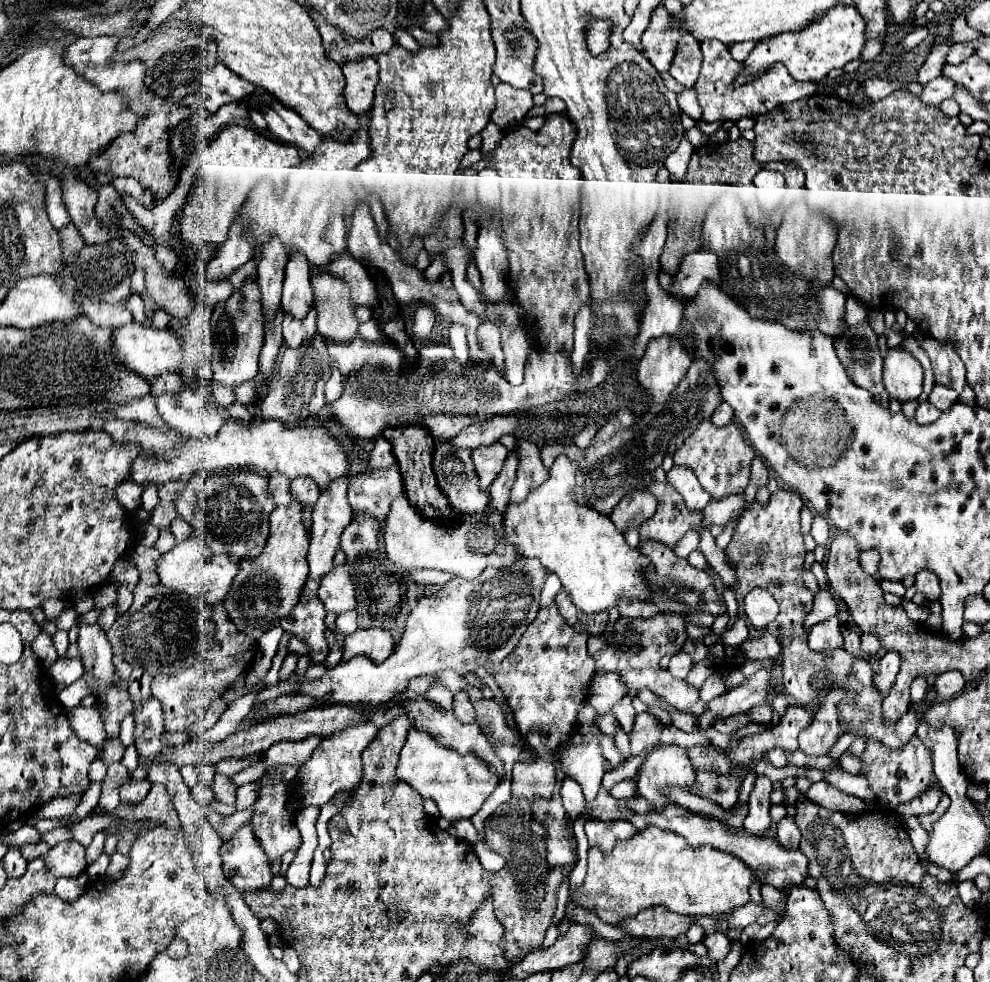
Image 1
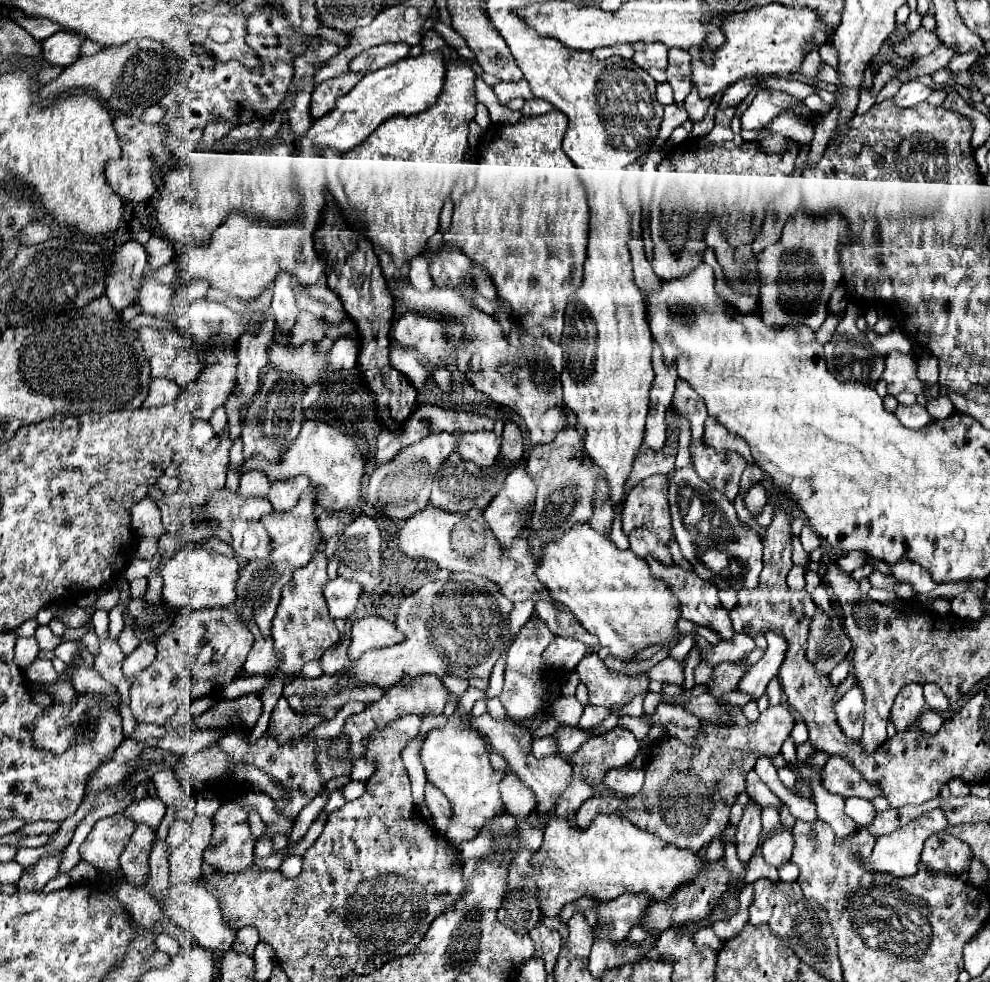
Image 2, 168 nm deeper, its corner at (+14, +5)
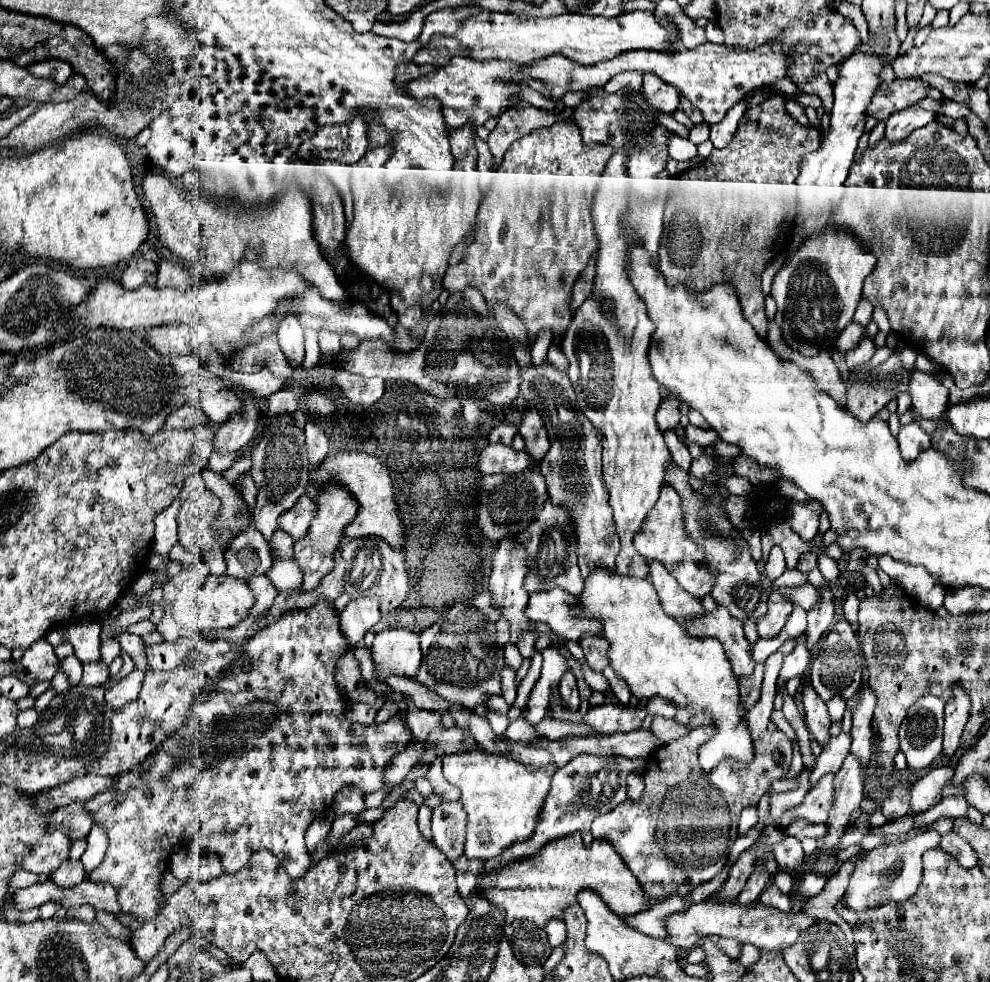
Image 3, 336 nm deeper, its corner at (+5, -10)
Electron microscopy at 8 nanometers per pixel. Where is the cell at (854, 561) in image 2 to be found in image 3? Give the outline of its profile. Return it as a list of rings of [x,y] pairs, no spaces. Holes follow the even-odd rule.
[[[849,595],[849,597],[846,597],[843,605],[843,613],[845,619],[852,625],[856,625],[858,622],[858,608],[858,597],[855,597],[855,595]]]

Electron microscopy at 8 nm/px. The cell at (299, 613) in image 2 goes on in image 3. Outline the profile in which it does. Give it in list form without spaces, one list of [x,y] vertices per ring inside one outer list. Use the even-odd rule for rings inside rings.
[[[321,599],[311,609],[285,613],[279,621],[275,621],[269,627],[265,627],[259,633],[255,633],[255,637],[243,647],[243,655],[227,671],[223,671],[195,699],[187,723],[179,731],[171,733],[169,739],[165,739],[155,749],[155,753],[151,753],[147,757],[147,769],[123,773],[121,777],[117,777],[113,781],[113,785],[107,791],[97,793],[93,799],[89,799],[83,805],[83,809],[93,815],[93,821],[97,825],[103,825],[103,829],[107,833],[107,839],[109,839],[109,851],[107,851],[103,863],[95,871],[89,873],[89,879],[91,881],[101,881],[101,883],[111,883],[117,889],[117,899],[119,899],[119,905],[121,905],[123,913],[135,917],[139,923],[147,923],[147,921],[151,921],[151,919],[155,919],[159,915],[161,907],[165,905],[165,895],[161,893],[161,885],[163,885],[163,873],[169,867],[169,859],[171,859],[175,849],[185,847],[195,837],[207,840],[207,847],[215,855],[219,855],[221,865],[223,865],[223,869],[227,873],[239,871],[251,859],[251,855],[255,851],[269,849],[273,855],[277,855],[277,859],[281,861],[283,869],[291,877],[299,879],[301,875],[307,873],[307,869],[311,865],[309,851],[307,851],[307,845],[305,845],[305,831],[311,825],[311,821],[323,813],[326,808],[325,803],[331,803],[335,793],[339,792],[343,787],[347,787],[347,785],[355,785],[355,787],[363,789],[365,793],[375,793],[375,791],[379,791],[383,787],[383,769],[391,763],[391,757],[395,757],[397,753],[401,753],[401,749],[405,749],[405,745],[409,741],[409,733],[407,733],[407,729],[405,729],[405,725],[403,725],[399,715],[395,715],[389,721],[379,723],[379,725],[359,725],[359,723],[353,725],[353,723],[349,723],[345,719],[347,703],[343,699],[337,699],[337,697],[341,697],[341,693],[339,693],[339,689],[335,685],[335,663],[347,649],[349,649],[349,641],[345,639],[345,635],[339,629],[339,617],[337,617],[335,609],[333,609],[333,603],[327,603],[327,601]]]

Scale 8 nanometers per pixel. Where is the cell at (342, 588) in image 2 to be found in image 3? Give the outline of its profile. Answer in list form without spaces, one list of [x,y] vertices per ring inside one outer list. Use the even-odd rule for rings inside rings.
[[[361,597],[355,601],[357,603],[351,601],[351,605],[347,605],[339,613],[339,621],[341,621],[341,631],[349,641],[363,641],[365,633],[381,619],[379,599],[377,597]]]

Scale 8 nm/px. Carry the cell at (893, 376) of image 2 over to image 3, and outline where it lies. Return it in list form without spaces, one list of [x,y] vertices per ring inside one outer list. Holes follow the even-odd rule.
[[[913,371],[909,395],[913,399],[913,409],[923,419],[943,419],[949,407],[949,391],[935,375]]]

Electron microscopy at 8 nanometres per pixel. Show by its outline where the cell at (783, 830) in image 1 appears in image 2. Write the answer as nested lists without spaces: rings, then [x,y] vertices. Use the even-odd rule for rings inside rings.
[[[776,830],[774,834],[770,834],[764,842],[762,842],[762,854],[764,860],[768,864],[772,864],[774,868],[786,864],[790,860],[790,852],[792,852],[794,840],[792,834],[788,830]]]

